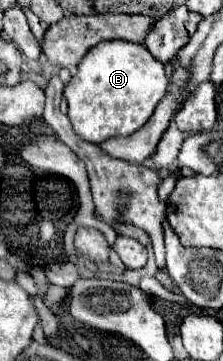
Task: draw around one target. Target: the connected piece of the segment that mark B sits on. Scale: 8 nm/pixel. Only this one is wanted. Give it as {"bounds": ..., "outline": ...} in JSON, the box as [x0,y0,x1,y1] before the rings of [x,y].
{"bounds":[64,40,168,144],"outline":[[[106,40],[90,48],[78,64],[78,72],[64,88],[68,118],[82,140],[100,144],[112,136],[128,136],[142,128],[164,98],[168,76],[164,66],[150,56],[144,44]]]}

